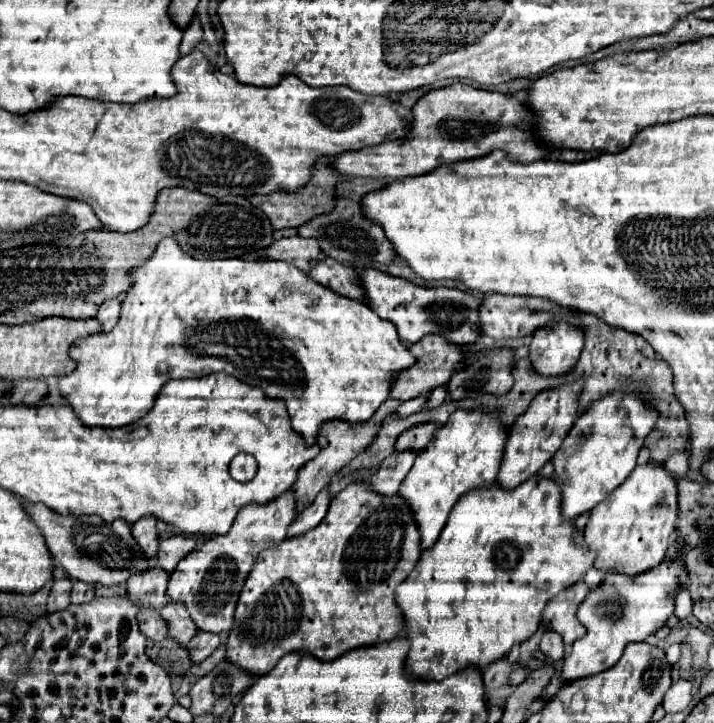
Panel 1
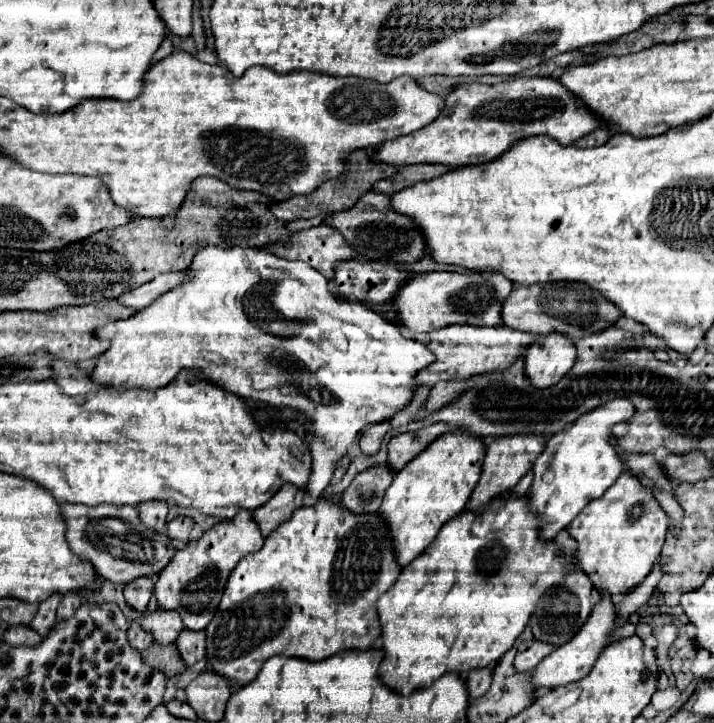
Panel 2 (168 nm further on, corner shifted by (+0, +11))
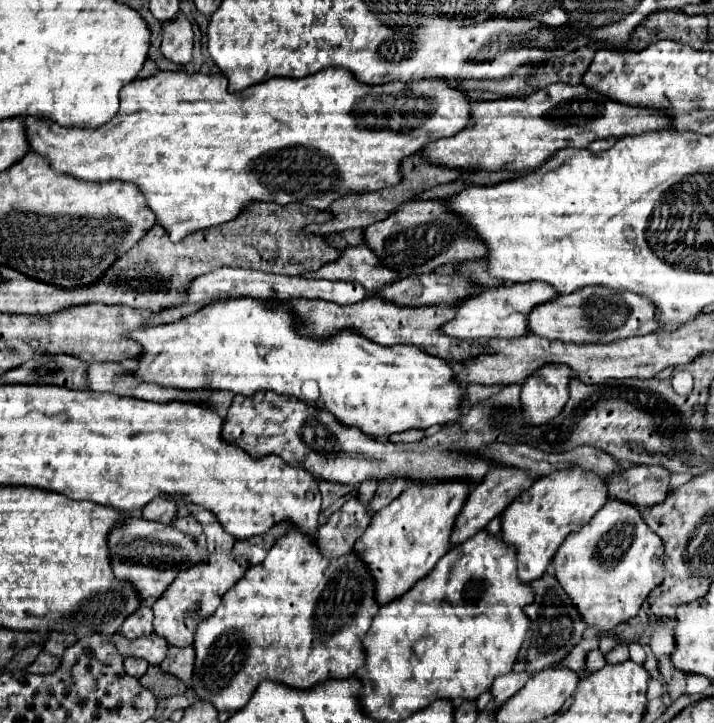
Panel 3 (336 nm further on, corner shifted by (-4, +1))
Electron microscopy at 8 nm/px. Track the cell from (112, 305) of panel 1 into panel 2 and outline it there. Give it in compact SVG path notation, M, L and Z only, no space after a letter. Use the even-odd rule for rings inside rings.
M177 272L177 274L163 274L163 276L157 276L155 280L151 282L145 282L137 288L133 288L131 292L123 292L117 302L121 302L123 306L131 308L131 310L139 310L139 308L145 308L145 304L151 304L151 300L159 294L163 294L167 288L173 288L175 284L181 284L183 282L183 272Z

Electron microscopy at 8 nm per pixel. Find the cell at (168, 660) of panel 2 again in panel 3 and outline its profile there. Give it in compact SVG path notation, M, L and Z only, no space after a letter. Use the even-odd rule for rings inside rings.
M149 666L149 670L139 678L139 682L141 686L149 688L159 700L187 692L185 684L179 678L171 678L171 674L163 674L159 666Z

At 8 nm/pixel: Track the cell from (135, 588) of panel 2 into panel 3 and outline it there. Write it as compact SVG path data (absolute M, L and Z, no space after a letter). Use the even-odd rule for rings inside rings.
M141 606L131 618L125 618L119 634L123 634L125 638L129 640L135 640L135 638L143 638L143 636L149 636L153 632L153 614L151 614L151 608L149 606Z

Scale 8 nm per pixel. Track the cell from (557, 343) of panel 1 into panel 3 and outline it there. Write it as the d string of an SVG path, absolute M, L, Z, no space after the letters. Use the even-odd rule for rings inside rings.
M543 366L543 370L537 370L525 380L521 388L525 424L549 424L563 410L569 398L569 376L571 370L567 366Z

